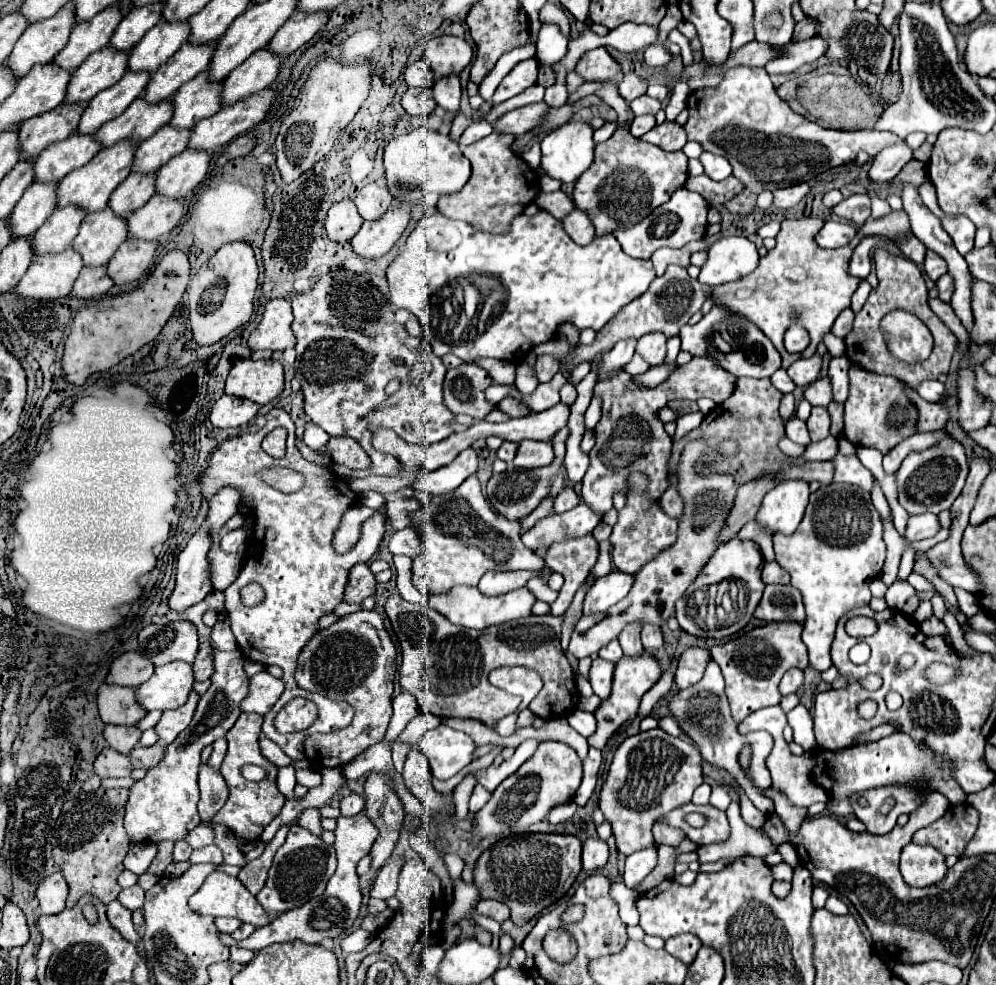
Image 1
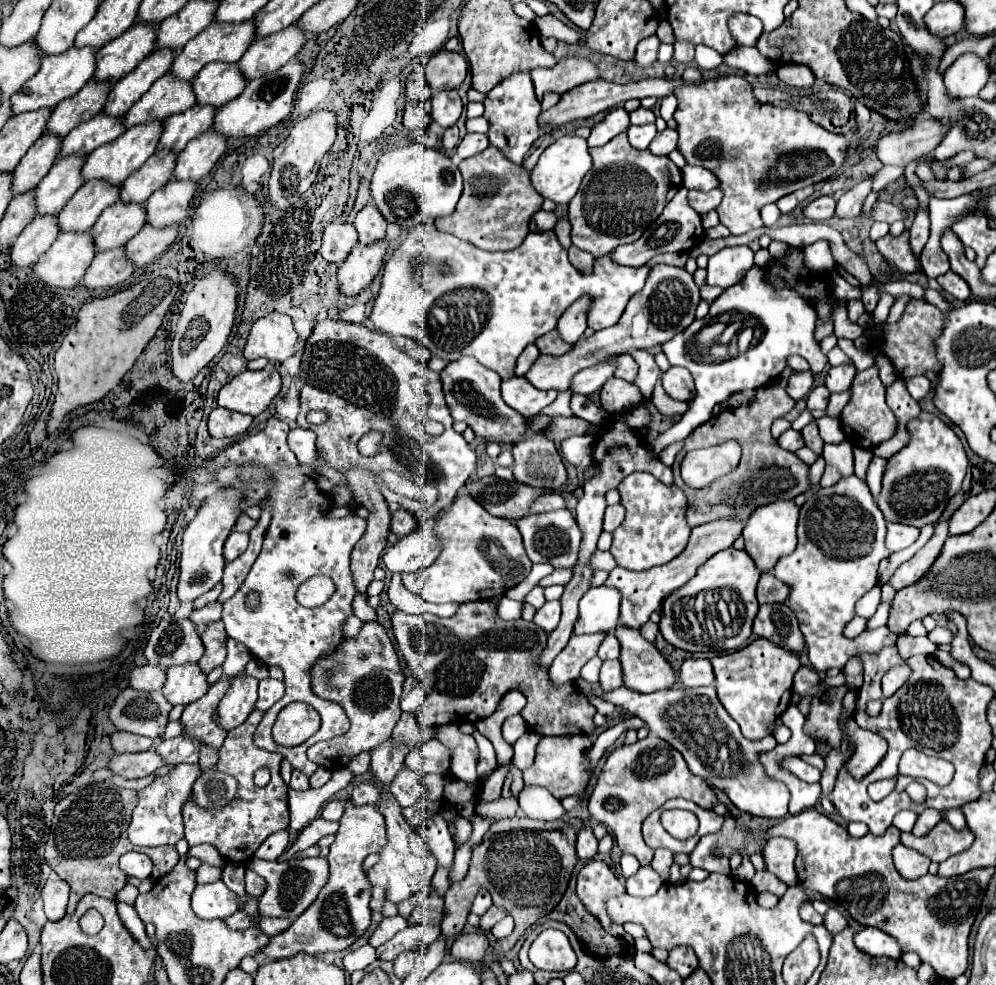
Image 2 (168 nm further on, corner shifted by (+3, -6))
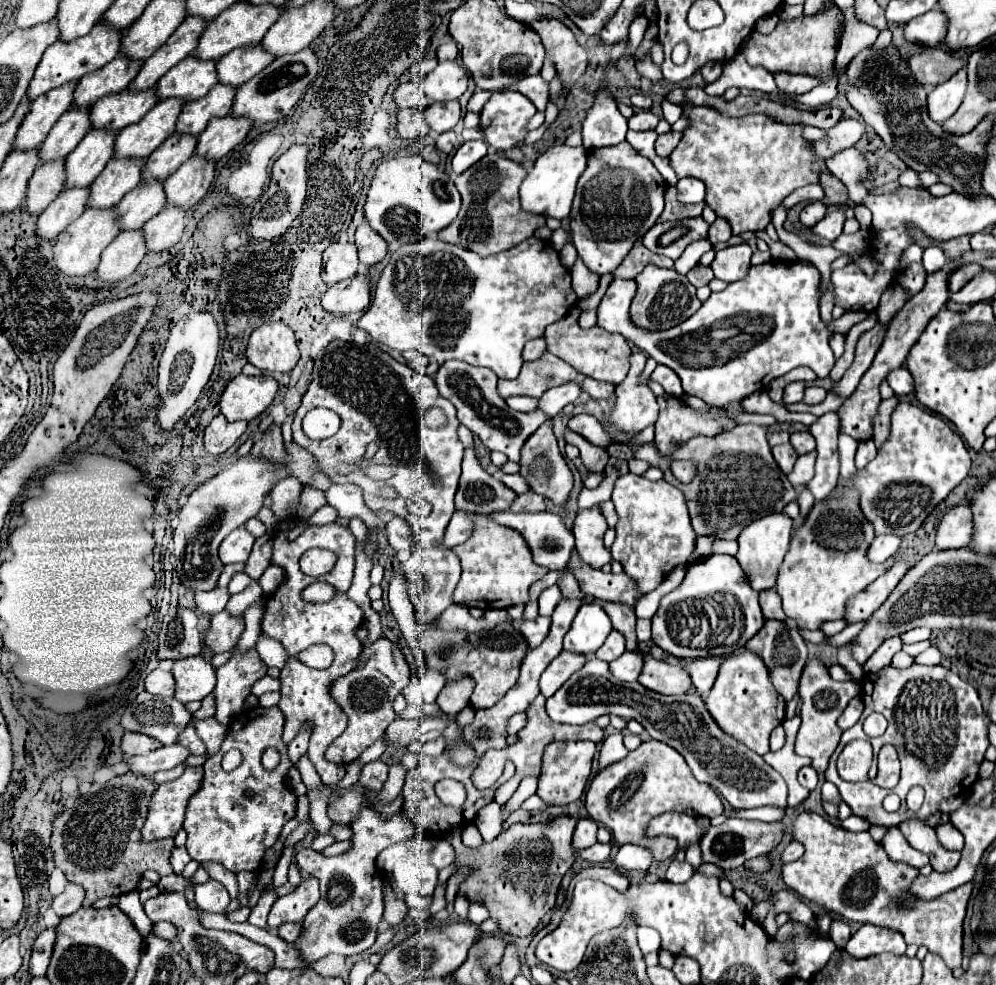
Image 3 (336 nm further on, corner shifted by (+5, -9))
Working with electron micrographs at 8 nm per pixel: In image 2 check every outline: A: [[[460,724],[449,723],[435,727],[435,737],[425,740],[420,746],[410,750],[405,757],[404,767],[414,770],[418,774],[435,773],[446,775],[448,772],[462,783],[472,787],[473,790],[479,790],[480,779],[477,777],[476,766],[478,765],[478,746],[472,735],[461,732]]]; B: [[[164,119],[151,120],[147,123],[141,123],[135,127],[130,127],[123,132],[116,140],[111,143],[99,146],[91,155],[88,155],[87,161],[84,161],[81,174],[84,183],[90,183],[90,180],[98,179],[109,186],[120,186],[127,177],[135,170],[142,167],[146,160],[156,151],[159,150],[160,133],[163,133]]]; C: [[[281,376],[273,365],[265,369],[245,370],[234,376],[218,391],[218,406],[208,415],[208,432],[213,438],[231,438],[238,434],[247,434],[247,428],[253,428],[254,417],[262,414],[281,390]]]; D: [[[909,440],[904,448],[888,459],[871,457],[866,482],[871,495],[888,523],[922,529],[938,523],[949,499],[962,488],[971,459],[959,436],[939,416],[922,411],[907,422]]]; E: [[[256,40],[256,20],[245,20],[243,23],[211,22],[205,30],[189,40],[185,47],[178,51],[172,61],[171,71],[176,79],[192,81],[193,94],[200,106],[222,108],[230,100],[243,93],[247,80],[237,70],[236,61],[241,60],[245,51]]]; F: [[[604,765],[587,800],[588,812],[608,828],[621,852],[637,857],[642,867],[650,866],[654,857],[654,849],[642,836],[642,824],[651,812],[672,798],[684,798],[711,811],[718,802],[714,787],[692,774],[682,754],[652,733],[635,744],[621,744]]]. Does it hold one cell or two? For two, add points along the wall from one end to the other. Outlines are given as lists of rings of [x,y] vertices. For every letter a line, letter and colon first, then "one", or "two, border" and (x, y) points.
A: two, border (434, 738), (450, 753), (449, 771)
B: one
C: two, border (218, 405), (232, 411), (246, 413), (253, 417)
D: two, border (886, 459), (881, 479), (877, 499)
E: two, border (235, 63), (220, 60), (209, 62), (196, 74), (193, 80)
F: one

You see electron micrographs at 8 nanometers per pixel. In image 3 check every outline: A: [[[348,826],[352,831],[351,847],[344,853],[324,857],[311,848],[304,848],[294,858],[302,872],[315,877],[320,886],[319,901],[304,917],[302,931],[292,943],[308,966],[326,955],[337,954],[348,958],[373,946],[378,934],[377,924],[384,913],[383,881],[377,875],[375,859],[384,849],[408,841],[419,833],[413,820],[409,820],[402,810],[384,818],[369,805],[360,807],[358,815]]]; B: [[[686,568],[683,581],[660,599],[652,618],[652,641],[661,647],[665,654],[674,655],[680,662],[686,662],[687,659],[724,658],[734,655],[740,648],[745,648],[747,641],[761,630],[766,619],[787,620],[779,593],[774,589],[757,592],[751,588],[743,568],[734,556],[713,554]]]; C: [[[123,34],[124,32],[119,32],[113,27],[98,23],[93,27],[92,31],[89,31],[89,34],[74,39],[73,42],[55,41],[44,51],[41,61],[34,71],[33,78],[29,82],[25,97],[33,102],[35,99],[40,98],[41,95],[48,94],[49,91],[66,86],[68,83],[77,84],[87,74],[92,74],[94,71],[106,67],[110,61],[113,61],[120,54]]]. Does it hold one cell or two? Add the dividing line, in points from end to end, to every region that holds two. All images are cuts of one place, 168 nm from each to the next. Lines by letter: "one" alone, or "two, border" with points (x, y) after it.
A: one
B: two, border (758, 592), (759, 606), (766, 618)
C: one

